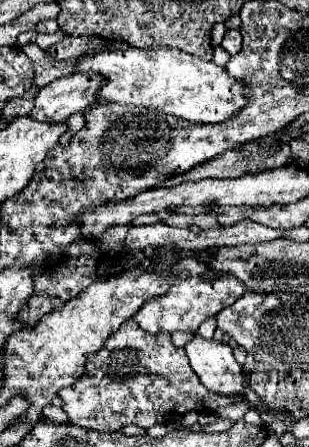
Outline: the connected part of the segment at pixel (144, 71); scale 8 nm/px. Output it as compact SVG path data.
M120 49L120 51L102 51L96 55L82 55L80 57L78 71L100 71L108 83L104 89L100 89L98 99L100 101L112 101L112 103L126 103L146 109L156 109L160 113L168 113L192 123L222 123L230 117L234 117L244 105L248 97L248 87L244 81L234 79L224 67L218 67L214 61L204 61L200 57L188 55L178 49Z

